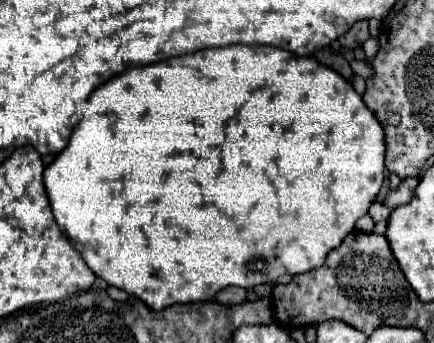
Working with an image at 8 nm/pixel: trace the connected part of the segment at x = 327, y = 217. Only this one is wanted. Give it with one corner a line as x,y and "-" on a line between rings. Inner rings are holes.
230,45
230,47
212,47
212,49
202,49
202,51
196,51
196,53
188,53
188,55
182,55
182,57
170,57
166,61
160,61
160,63
150,63
150,65
142,65
142,67
132,67
130,71
124,71
122,75
106,81
102,87
98,87
94,90
94,93
90,94
86,103
84,103
84,111
82,111
82,117
80,117
80,123
78,127
74,129
72,137
70,137
70,143
66,145
64,151
60,153
47,153
54,154
56,159
54,163
50,163
46,169
44,169
44,185
46,185
46,193
48,193
48,199
50,199
50,207
52,207
52,213
56,217
56,223
58,227
66,233
66,237
70,239
70,243
74,245
76,251
80,251
80,255
84,257
86,265
94,271
94,275
102,277
108,285
114,285
138,299
142,299
150,309
154,311
162,311
174,303
196,303
196,301
210,301
220,289
224,287
244,287
244,289
252,289
254,285
260,285
260,283
274,283
278,281
278,277
282,275
300,275
300,273
306,273
314,267
320,267
326,259
326,255
340,247
342,245
342,239
354,229
356,221
368,213
370,205
376,201
378,193
380,193
380,187
382,187
382,179
384,179
384,151
386,151
386,143
384,143
384,127
382,123
370,113
370,109
364,105
362,97
354,91
354,87
340,75
336,73
334,69
322,65
322,63
316,61
314,57
300,57
300,55
294,55
290,51
284,51
280,47
272,47
272,45
-
256,259
264,259
266,261
266,267
264,271
254,271
252,269
252,263

